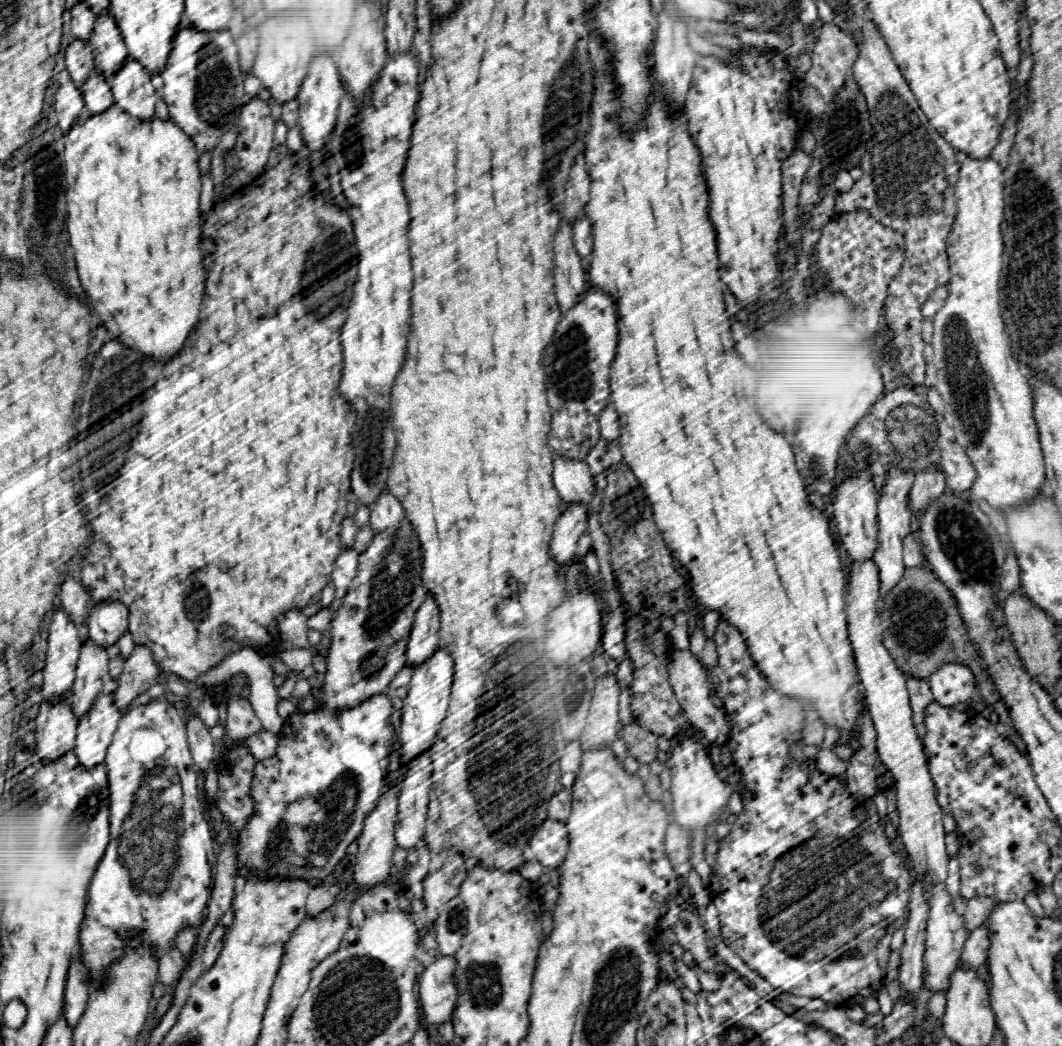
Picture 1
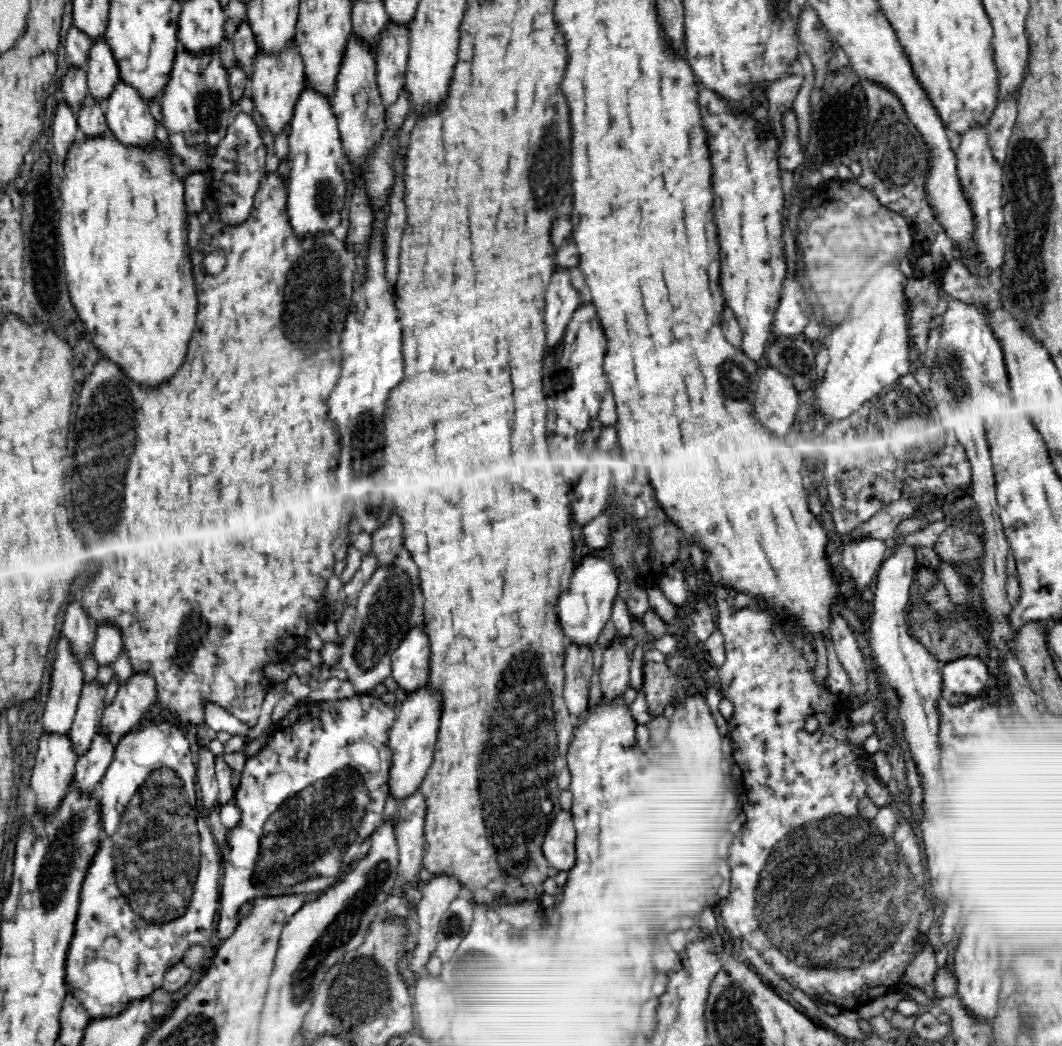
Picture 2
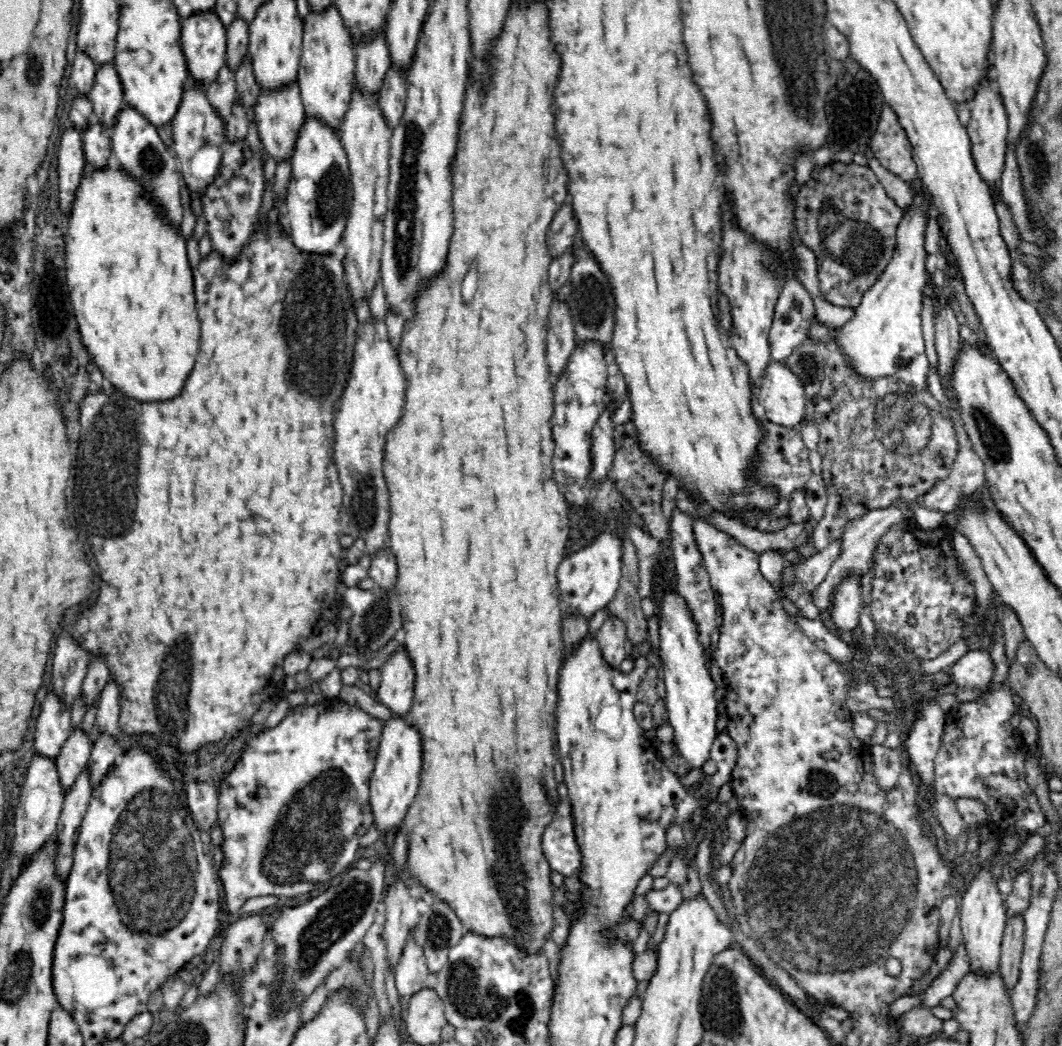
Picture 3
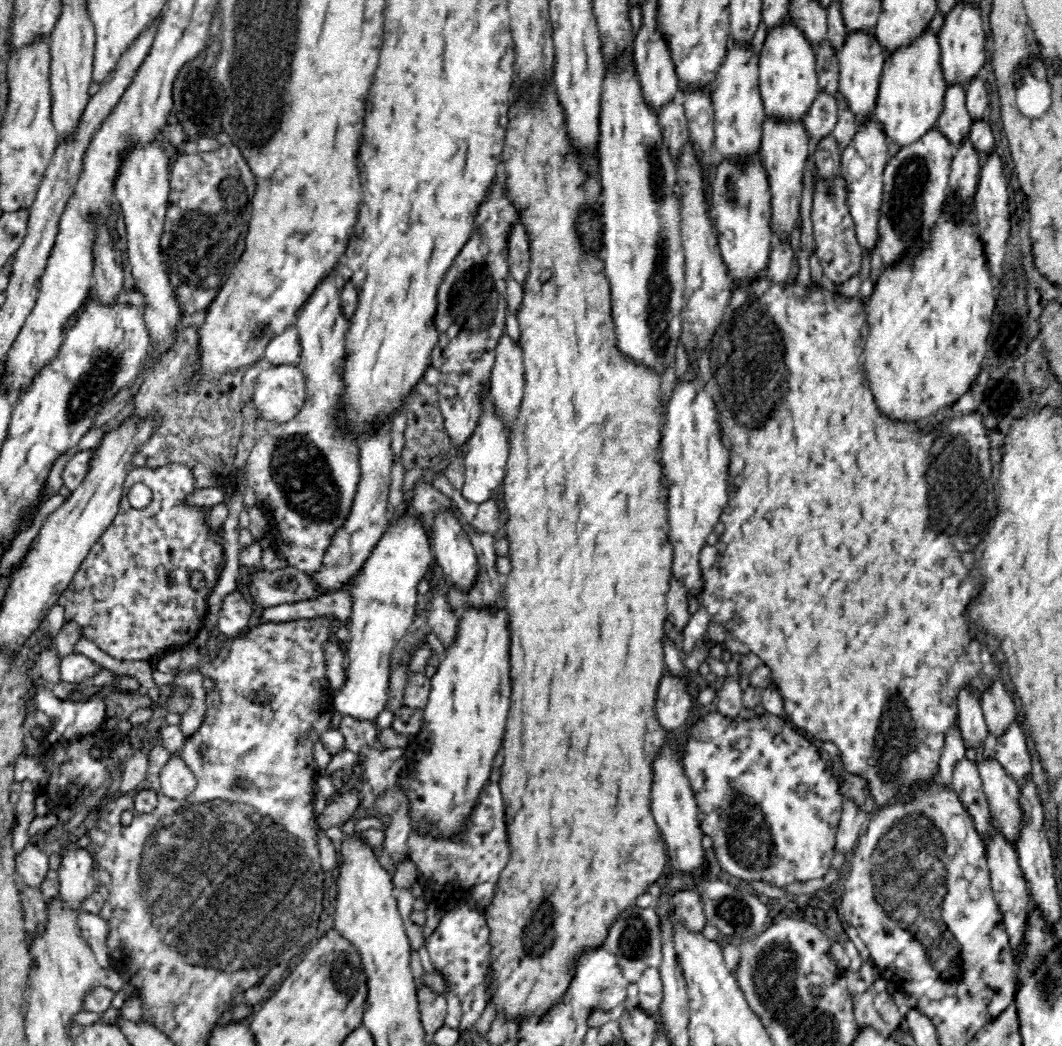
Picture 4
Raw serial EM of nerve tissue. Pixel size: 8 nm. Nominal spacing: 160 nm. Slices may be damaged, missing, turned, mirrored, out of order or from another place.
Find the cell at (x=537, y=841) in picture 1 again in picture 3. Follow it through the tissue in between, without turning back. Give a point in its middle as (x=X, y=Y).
(x=560, y=847)

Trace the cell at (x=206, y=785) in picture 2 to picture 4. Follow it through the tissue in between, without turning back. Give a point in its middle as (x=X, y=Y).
(x=853, y=816)

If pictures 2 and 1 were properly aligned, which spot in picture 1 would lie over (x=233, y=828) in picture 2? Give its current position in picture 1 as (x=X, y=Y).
(x=228, y=829)

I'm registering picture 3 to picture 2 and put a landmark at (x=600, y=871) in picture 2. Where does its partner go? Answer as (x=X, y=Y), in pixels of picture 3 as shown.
(x=595, y=872)

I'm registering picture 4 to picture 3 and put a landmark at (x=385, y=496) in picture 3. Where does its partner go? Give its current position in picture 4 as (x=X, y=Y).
(x=676, y=496)

